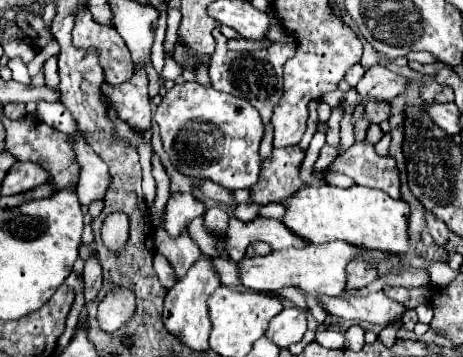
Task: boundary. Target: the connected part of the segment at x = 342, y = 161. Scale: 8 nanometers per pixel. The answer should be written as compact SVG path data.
M356 141L346 153L338 155L326 169L314 173L314 177L326 179L330 173L344 173L352 177L358 185L382 189L393 199L400 199L400 179L396 161L392 157L376 155L374 145L366 141Z

